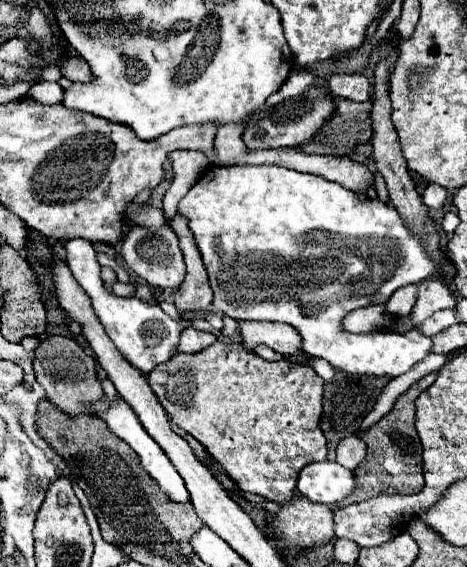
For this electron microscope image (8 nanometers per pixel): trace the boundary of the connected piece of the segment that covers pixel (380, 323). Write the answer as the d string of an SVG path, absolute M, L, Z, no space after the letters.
M367 305L351 311L343 319L343 329L349 333L381 333L393 331L397 317L391 315L385 305Z

